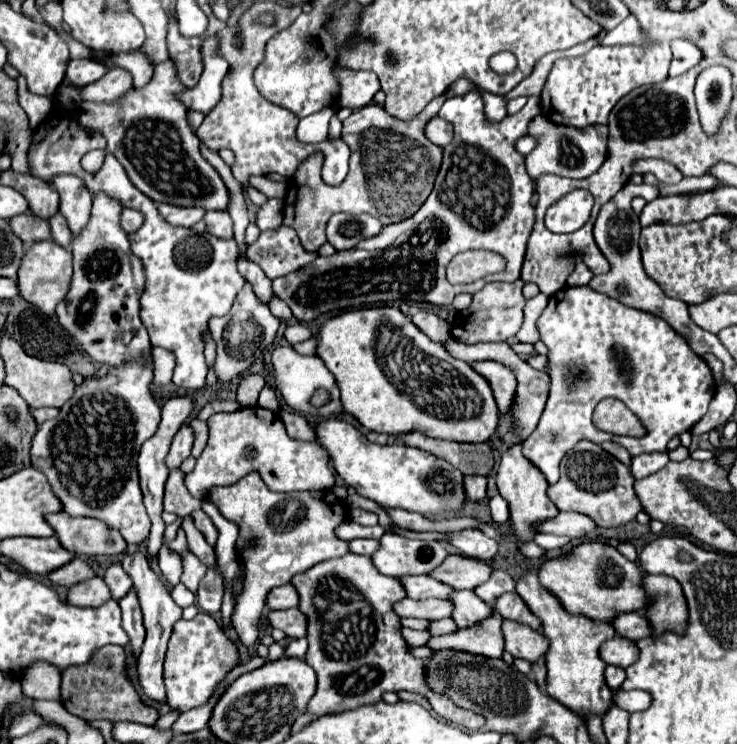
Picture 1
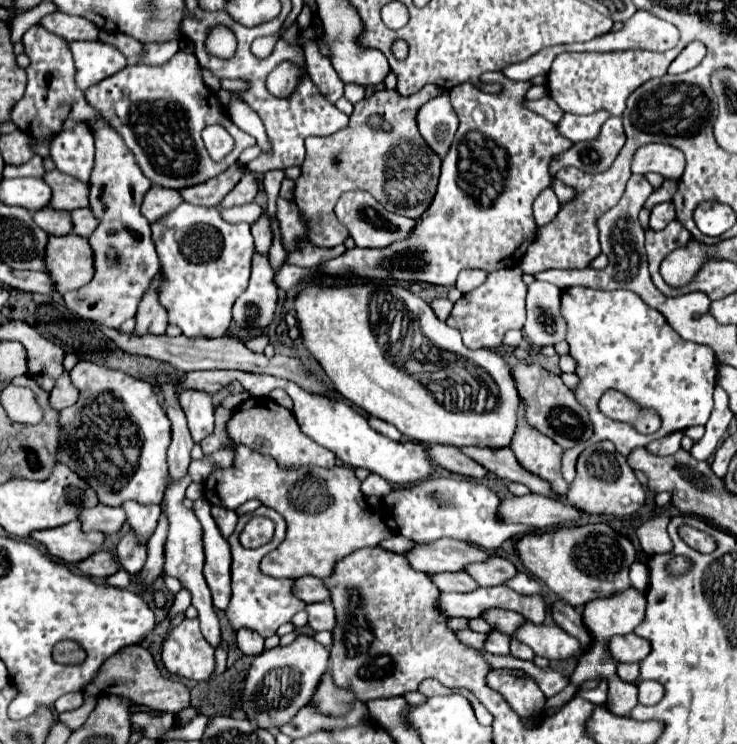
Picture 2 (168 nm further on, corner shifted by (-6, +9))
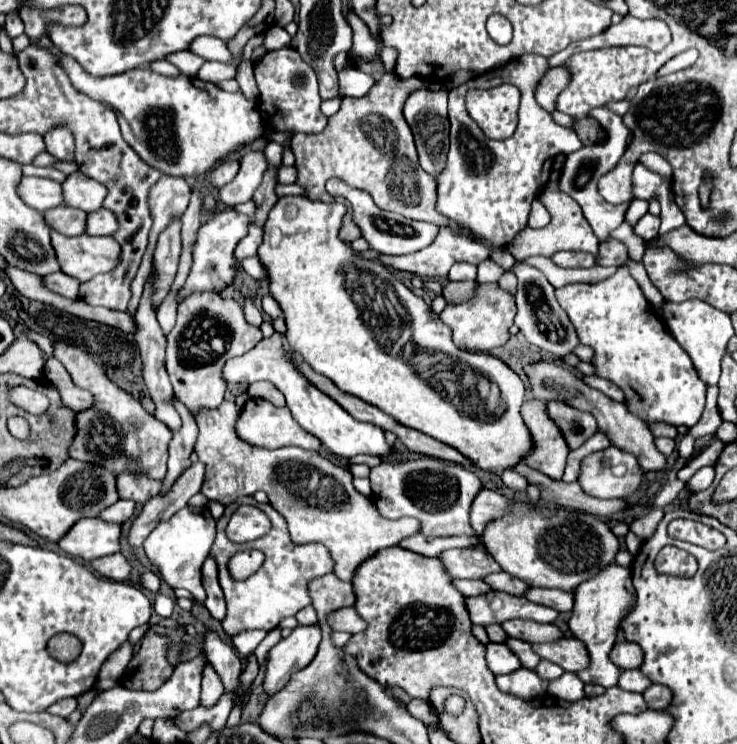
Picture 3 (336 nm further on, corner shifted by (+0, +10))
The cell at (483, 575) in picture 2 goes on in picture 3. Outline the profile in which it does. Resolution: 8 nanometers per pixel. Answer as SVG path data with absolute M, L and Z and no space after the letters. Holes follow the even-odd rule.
M505 570L495 572L495 574L489 574L489 576L485 576L483 580L485 580L493 590L503 590L503 592L509 592L509 594L513 594L513 596L521 596L521 594L529 588L523 580L511 576L511 574L505 572Z

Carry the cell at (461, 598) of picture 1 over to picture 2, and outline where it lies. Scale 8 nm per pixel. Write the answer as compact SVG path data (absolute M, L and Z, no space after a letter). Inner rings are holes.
M489 609L489 611L485 611L483 619L487 623L491 623L493 629L507 633L507 635L513 635L527 621L527 619L523 619L523 615L519 615L515 611L507 611L507 609Z

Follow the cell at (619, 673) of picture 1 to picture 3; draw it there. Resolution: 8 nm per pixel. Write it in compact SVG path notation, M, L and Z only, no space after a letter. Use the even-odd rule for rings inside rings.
M625 670L619 676L619 686L623 690L631 690L631 692L643 692L645 688L651 686L651 680L647 676L641 674L641 670Z

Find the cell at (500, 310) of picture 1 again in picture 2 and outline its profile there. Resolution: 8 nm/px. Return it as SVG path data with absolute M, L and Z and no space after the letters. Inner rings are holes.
M509 267L509 269L499 269L487 275L487 281L479 285L475 291L469 291L463 295L451 315L447 317L449 327L457 327L463 335L463 343L469 349L497 349L503 345L503 335L509 329L521 329L525 323L525 295L527 295L527 285L521 279L523 271L519 267Z

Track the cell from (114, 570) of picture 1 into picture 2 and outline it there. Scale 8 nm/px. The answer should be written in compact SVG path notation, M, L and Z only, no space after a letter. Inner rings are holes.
M129 531L117 545L117 555L119 555L119 563L125 571L129 571L131 575L141 571L145 559L147 559L147 545L139 543L139 539L135 539L135 533Z

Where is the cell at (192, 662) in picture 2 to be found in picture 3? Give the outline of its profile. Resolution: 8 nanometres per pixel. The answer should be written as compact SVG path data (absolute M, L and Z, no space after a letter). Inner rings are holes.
M207 662L203 668L203 690L201 690L201 704L203 706L213 706L219 696L225 692L223 682L219 678L219 674L215 672L215 668Z

